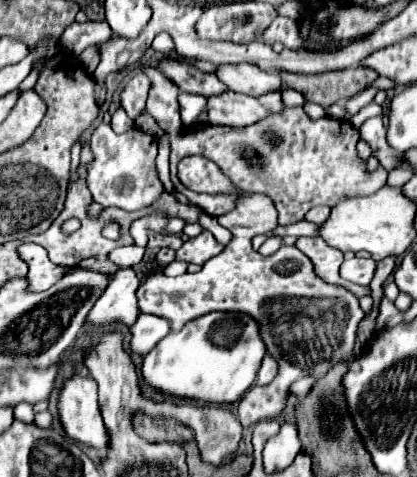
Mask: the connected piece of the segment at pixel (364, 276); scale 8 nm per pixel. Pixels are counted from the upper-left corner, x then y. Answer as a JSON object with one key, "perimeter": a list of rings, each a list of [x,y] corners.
{"perimeter":[[[352,258],[346,260],[340,268],[340,276],[344,280],[350,280],[360,286],[368,286],[370,280],[374,278],[376,272],[376,262],[372,258]]]}

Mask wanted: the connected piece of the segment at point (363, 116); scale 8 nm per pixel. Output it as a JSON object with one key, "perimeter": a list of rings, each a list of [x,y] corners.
{"perimeter":[[[370,102],[368,106],[364,106],[360,112],[355,114],[351,120],[350,123],[357,129],[359,128],[359,122],[364,122],[364,120],[368,120],[370,116],[380,116],[382,114],[382,108],[376,104],[376,102]]]}

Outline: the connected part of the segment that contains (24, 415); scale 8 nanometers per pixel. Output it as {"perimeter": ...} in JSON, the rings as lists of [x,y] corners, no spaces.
{"perimeter":[[[18,404],[14,408],[14,420],[24,420],[24,422],[32,422],[34,420],[34,412],[30,404]]]}

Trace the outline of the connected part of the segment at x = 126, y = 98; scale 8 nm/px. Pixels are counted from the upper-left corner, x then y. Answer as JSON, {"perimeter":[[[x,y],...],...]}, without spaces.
{"perimeter":[[[136,74],[128,84],[126,88],[122,90],[120,94],[120,100],[122,100],[122,106],[126,110],[126,114],[136,120],[144,108],[146,108],[146,98],[148,98],[148,90],[150,90],[150,80],[144,76],[144,74]]]}

